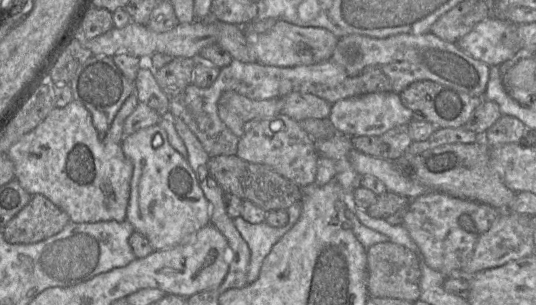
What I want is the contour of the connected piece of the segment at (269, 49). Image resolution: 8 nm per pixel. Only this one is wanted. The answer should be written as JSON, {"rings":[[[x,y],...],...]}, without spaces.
{"rings":[[[287,21],[277,22],[266,32],[246,32],[248,43],[256,53],[257,62],[268,66],[292,67],[324,62],[332,56],[339,38],[327,29],[302,27]]]}

